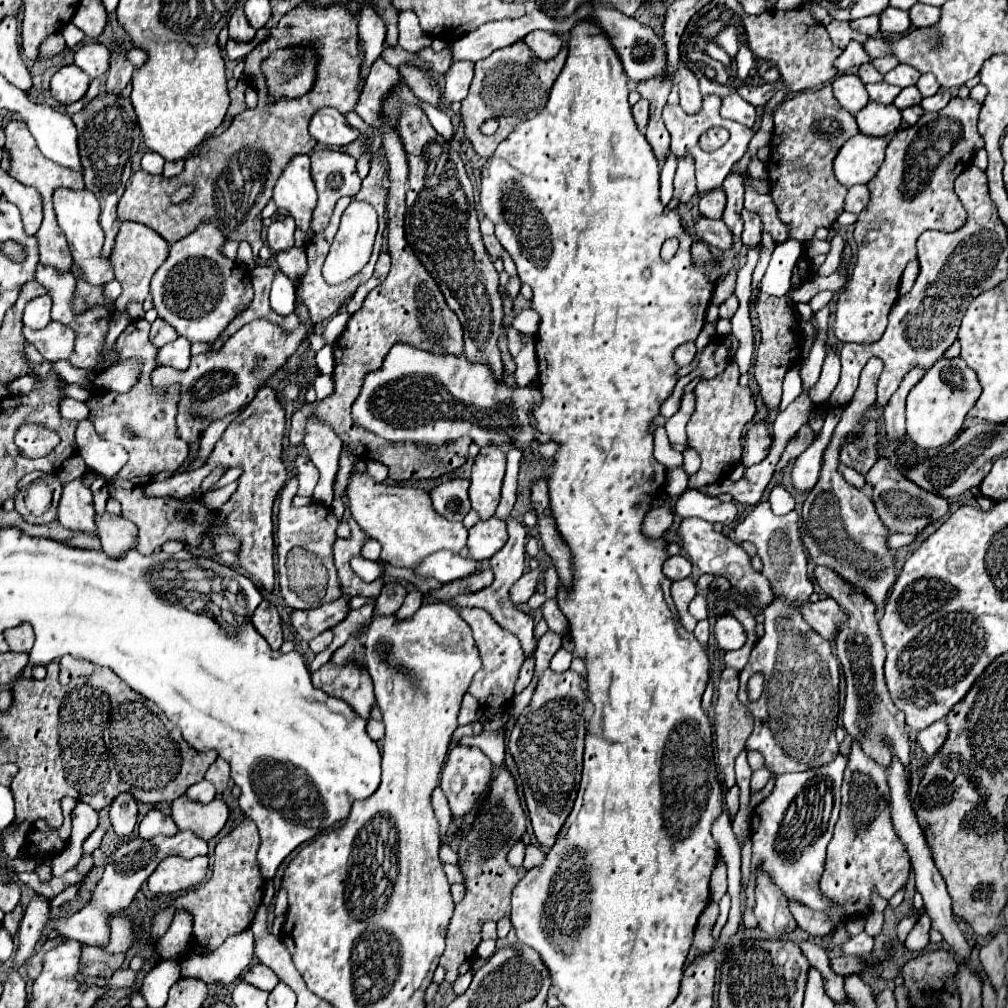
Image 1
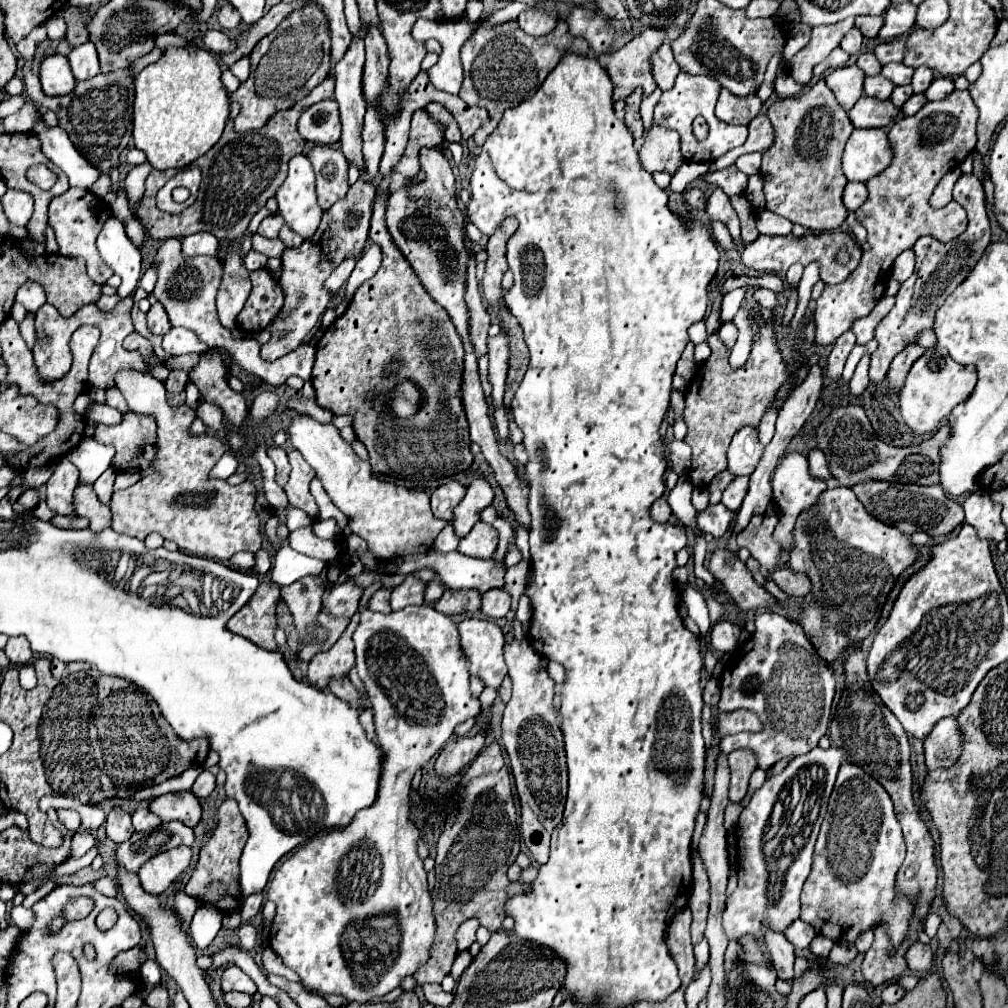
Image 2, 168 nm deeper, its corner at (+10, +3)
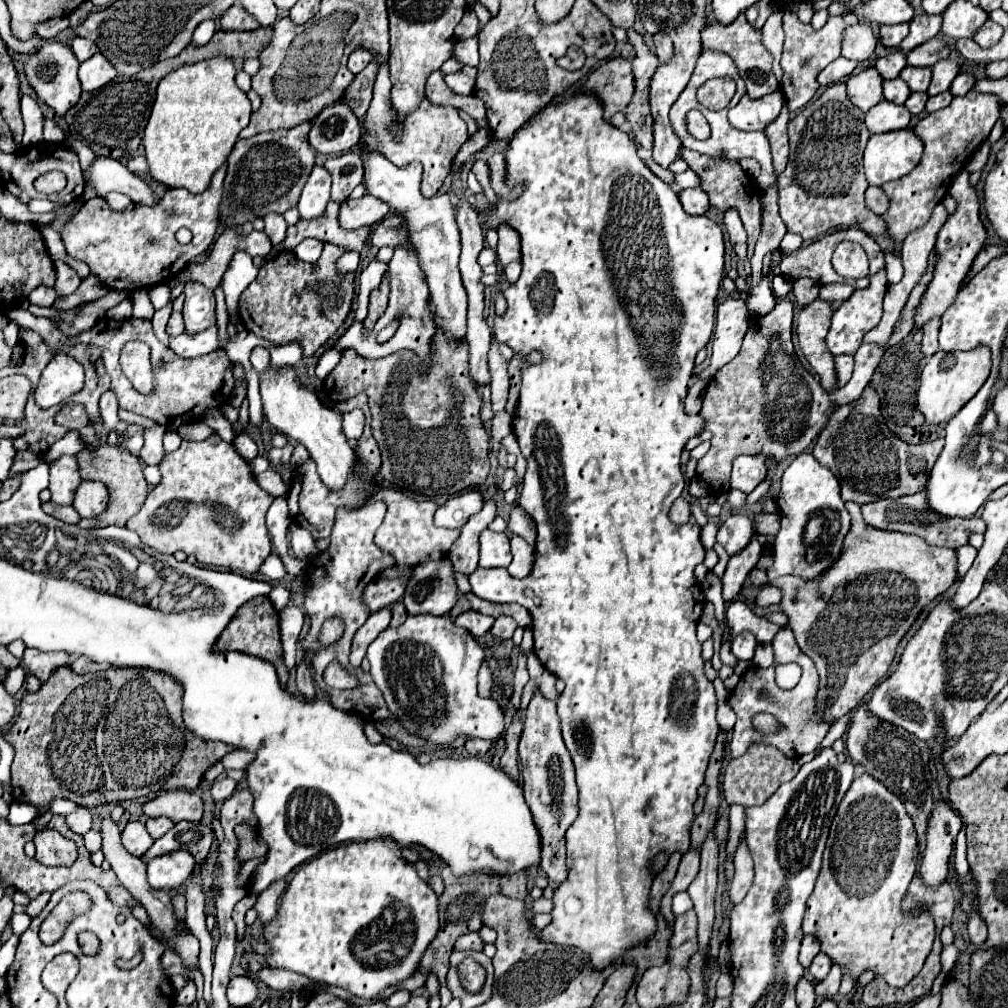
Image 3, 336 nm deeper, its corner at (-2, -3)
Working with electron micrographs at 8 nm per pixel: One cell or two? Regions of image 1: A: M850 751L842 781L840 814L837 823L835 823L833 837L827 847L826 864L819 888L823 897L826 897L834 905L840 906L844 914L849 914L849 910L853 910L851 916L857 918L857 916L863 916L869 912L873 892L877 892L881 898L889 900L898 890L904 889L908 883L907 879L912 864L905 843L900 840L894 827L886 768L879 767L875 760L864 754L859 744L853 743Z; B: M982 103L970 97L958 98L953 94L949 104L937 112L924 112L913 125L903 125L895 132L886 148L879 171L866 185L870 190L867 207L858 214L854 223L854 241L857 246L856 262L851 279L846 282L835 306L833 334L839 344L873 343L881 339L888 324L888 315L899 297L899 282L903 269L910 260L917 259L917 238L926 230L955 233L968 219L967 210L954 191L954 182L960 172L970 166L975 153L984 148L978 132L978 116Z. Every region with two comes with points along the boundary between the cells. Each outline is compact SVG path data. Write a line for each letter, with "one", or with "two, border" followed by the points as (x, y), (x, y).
A: one
B: one

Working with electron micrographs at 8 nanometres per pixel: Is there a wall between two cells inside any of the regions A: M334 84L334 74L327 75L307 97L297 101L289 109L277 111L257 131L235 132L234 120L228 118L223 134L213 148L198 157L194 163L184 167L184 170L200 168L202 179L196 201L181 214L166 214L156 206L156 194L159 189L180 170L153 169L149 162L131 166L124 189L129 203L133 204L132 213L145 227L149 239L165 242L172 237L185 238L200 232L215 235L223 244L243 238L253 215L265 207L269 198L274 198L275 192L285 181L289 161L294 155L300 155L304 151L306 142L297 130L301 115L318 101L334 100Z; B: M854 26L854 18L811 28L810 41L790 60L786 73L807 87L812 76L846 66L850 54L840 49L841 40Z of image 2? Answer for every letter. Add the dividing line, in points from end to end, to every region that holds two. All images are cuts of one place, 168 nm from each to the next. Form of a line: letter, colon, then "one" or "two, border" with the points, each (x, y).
A: two, border (153, 169), (144, 180), (144, 189), (141, 197), (132, 203)
B: two, border (839, 47), (836, 46), (812, 69), (812, 75)

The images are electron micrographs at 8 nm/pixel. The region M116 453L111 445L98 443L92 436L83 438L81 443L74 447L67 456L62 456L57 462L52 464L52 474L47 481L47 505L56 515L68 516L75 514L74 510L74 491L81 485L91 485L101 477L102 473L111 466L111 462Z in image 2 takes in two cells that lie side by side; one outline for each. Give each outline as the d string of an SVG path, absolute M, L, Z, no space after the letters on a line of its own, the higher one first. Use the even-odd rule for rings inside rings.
M92 436L83 438L81 443L67 453L67 459L77 466L80 484L91 485L111 466L116 453L111 445L98 443Z
M62 456L51 465L52 474L47 481L47 505L56 515L68 516L75 514L74 491L80 485L80 473L67 456Z

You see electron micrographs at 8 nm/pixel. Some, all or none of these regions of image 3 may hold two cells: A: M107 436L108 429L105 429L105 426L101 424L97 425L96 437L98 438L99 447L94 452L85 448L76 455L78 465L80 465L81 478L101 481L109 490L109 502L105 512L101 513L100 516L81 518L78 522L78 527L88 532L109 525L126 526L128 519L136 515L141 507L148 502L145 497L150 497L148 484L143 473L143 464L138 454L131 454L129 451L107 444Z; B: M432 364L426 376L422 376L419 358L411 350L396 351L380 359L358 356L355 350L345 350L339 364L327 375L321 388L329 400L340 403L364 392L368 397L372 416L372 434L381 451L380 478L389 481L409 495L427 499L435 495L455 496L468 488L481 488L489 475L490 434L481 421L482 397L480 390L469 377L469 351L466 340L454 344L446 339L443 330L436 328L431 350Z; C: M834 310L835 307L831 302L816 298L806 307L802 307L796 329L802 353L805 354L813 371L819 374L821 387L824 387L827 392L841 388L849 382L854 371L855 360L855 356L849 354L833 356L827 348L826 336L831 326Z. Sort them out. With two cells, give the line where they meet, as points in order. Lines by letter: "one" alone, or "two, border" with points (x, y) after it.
A: one
B: one
C: two, border (834, 356), (836, 385), (838, 387)

